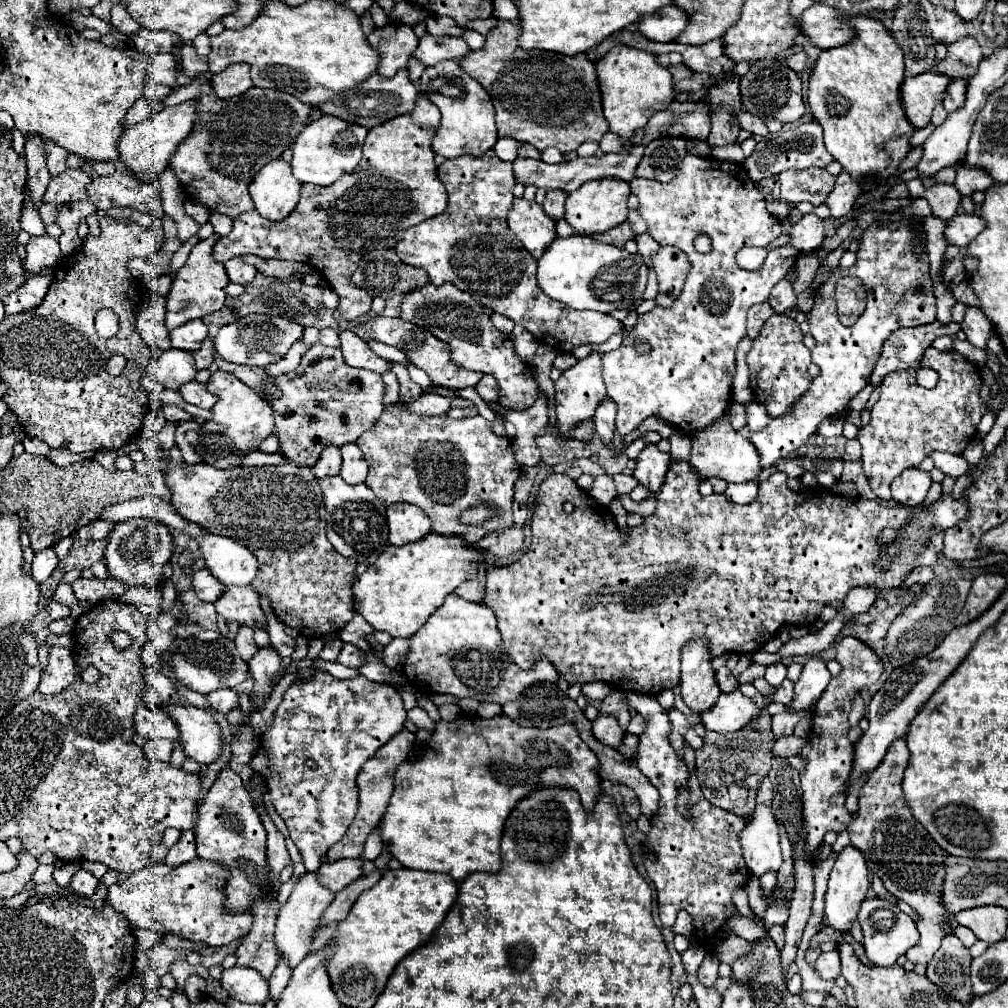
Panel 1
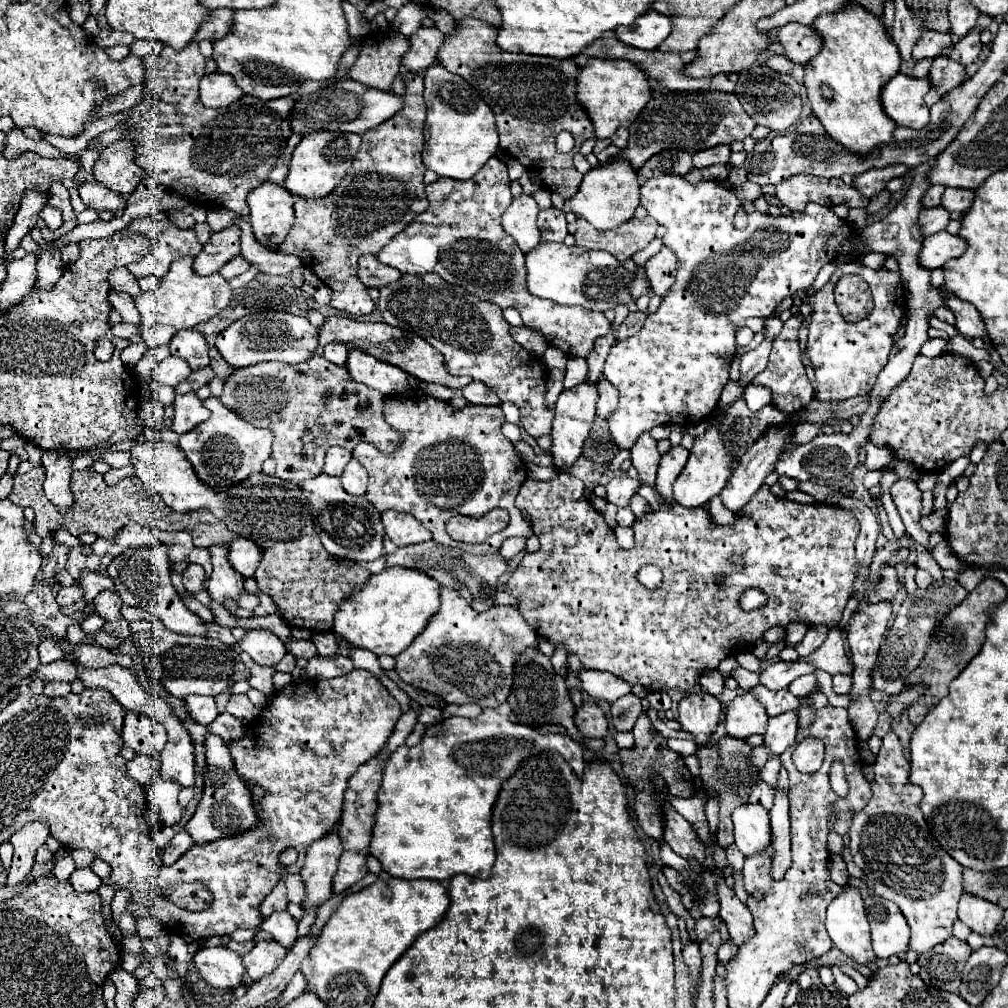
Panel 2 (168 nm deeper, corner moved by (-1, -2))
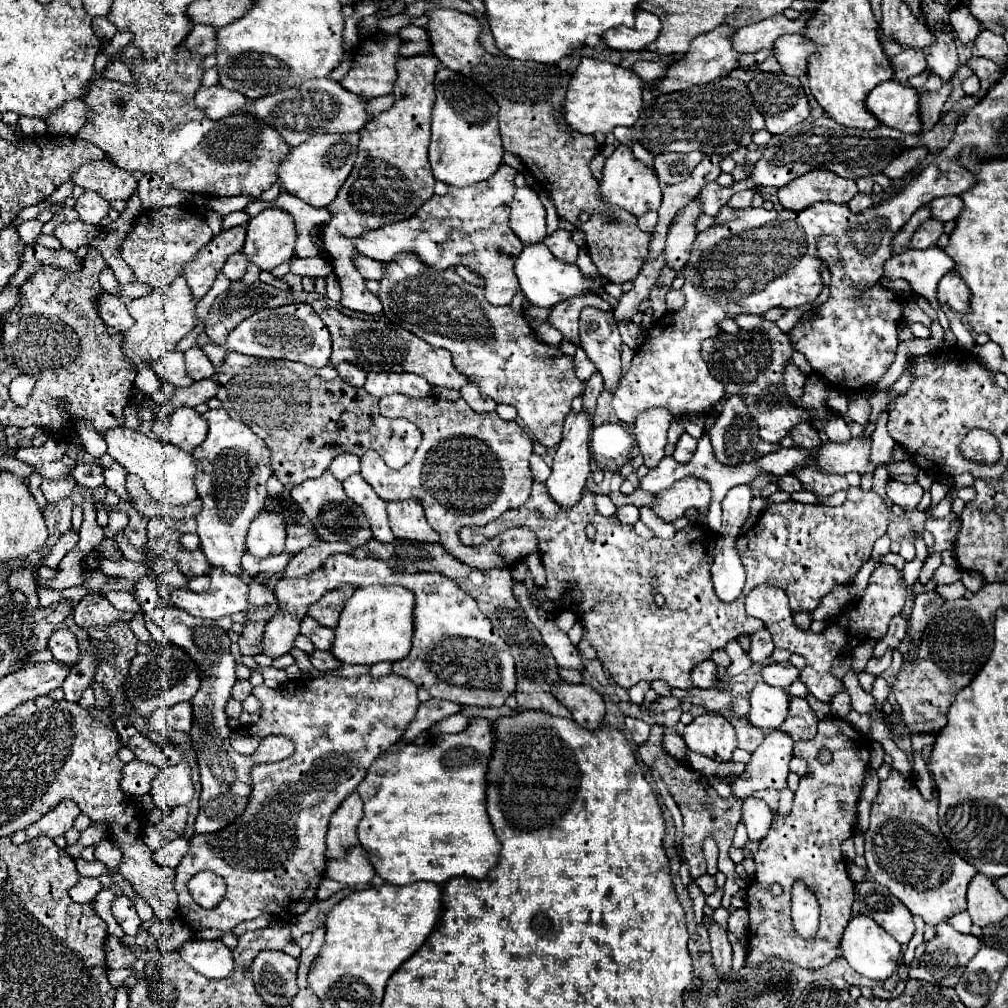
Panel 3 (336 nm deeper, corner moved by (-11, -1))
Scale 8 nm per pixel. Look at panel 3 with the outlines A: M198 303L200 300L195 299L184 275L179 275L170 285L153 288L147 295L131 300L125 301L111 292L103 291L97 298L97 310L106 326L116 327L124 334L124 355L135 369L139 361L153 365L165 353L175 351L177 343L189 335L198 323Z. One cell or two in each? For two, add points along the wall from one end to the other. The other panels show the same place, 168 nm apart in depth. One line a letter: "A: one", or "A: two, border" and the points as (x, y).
A: two, border (125, 301), (124, 304), (133, 321), (132, 326), (123, 333)

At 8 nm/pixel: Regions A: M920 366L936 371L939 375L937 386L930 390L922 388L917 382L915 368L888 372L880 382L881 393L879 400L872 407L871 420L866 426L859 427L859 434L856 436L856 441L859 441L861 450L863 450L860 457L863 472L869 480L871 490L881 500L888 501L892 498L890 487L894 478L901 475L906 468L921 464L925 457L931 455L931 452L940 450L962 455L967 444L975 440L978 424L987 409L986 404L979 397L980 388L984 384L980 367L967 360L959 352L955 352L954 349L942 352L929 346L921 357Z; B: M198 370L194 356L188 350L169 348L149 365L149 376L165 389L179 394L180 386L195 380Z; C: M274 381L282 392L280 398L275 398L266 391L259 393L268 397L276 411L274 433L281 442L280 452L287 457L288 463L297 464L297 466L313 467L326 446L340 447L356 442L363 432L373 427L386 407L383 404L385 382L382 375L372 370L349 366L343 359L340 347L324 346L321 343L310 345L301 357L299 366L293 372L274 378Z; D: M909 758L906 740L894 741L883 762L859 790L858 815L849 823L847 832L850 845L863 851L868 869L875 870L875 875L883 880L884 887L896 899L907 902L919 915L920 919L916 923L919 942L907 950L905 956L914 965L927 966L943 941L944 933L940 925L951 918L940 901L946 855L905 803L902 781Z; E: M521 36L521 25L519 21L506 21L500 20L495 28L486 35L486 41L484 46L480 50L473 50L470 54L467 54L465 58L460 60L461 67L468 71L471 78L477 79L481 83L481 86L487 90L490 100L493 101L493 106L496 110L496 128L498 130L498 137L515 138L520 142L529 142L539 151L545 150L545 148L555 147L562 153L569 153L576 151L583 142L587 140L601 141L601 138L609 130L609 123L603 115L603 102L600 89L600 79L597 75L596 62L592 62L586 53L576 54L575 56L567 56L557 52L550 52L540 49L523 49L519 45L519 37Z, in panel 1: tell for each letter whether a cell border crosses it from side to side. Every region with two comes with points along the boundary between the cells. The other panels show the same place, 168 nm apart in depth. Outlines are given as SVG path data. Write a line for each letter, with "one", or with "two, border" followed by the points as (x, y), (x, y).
A: one
B: one
C: one
D: one
E: one

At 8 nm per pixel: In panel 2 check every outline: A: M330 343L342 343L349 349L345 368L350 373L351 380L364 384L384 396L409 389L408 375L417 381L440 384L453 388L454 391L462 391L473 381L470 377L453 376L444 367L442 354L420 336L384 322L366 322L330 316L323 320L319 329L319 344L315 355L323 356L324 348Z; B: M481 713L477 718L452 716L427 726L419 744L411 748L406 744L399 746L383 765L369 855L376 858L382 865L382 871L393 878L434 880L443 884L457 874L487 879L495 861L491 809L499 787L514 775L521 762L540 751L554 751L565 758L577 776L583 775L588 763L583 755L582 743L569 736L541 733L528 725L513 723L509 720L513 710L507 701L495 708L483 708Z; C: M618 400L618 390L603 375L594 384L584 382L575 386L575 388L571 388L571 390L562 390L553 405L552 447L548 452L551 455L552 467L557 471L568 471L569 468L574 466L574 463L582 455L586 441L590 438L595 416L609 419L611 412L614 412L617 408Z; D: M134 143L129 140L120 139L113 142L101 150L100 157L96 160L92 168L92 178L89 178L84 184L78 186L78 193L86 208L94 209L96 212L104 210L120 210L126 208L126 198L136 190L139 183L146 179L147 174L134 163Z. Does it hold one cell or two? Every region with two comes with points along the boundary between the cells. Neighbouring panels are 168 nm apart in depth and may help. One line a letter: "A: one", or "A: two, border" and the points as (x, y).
A: two, border (349, 349), (353, 347), (382, 362), (391, 363), (399, 367), (407, 375)
B: one
C: two, border (595, 383), (598, 395), (595, 404), (595, 412), (597, 414)
D: two, border (92, 177), (97, 183), (125, 198)

